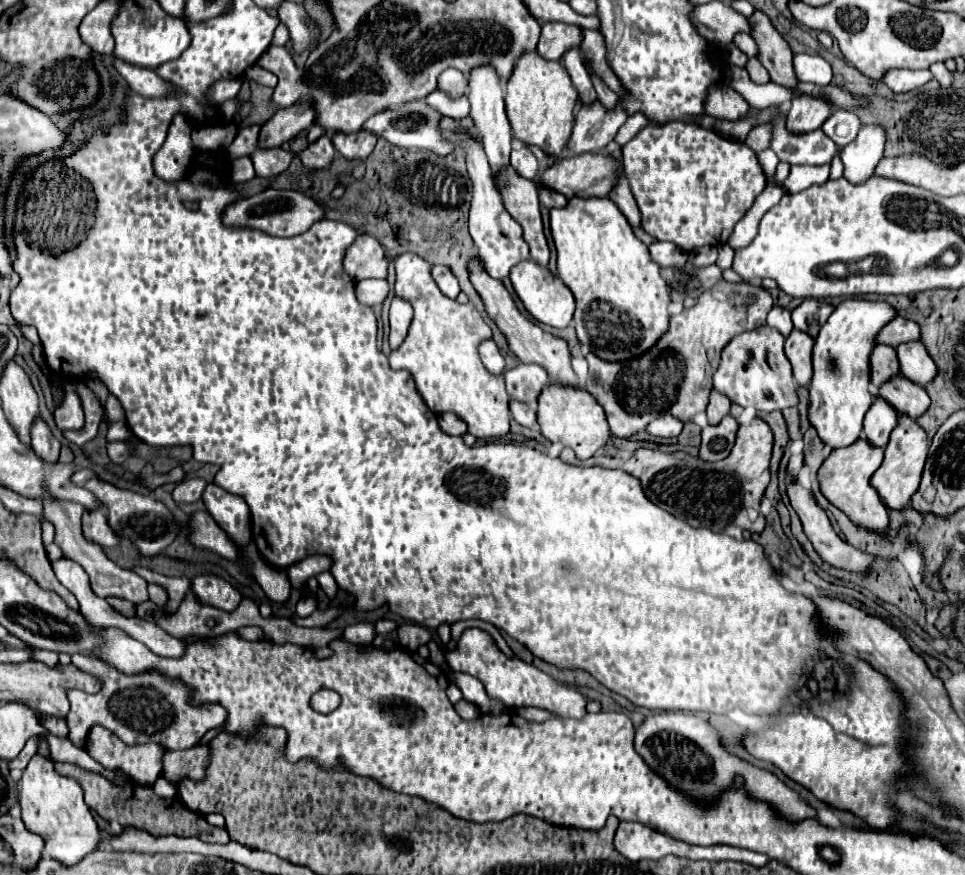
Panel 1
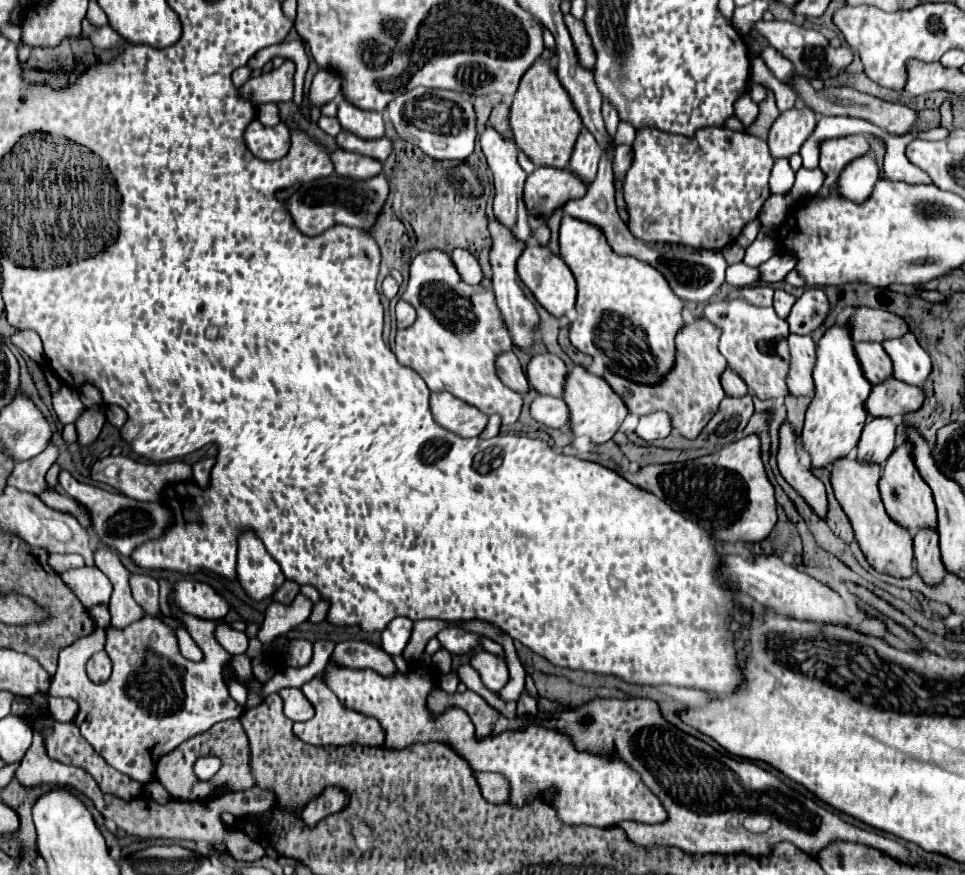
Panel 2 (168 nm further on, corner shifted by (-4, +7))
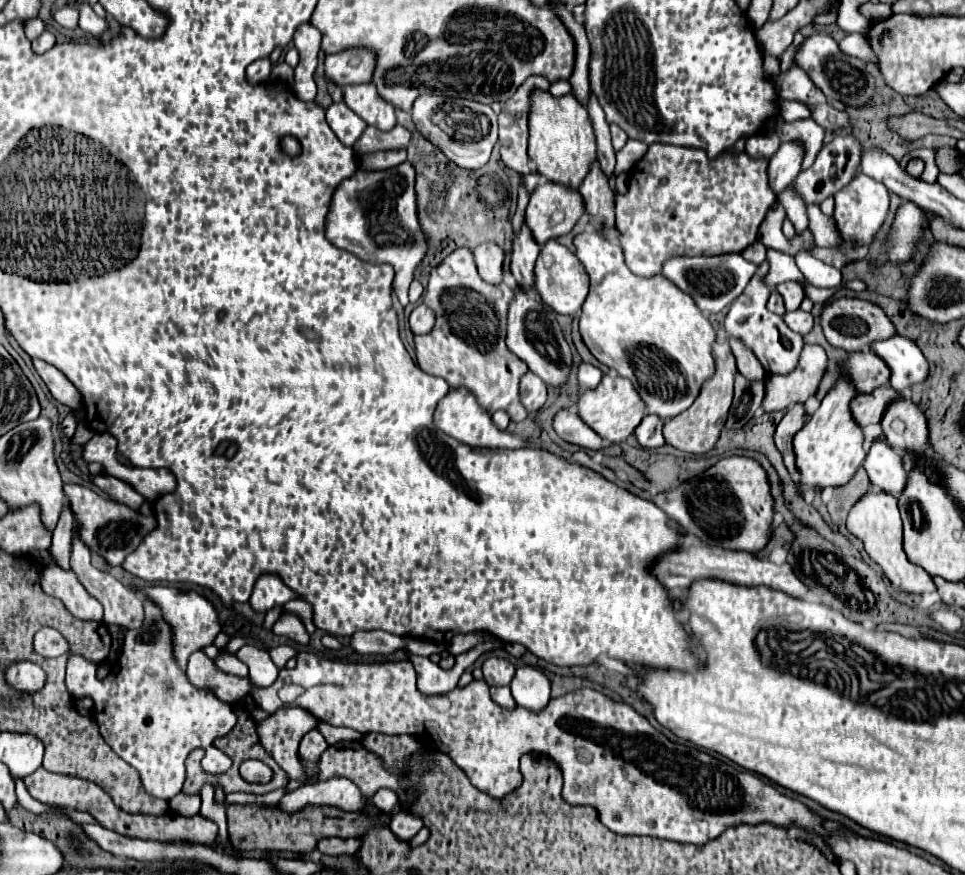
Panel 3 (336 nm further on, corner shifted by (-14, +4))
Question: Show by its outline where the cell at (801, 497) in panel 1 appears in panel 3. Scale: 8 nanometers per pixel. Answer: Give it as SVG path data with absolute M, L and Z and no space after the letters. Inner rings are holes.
M796 403L792 407L788 407L786 415L782 417L782 421L778 423L776 427L776 447L778 451L782 453L784 457L784 465L786 469L792 473L798 473L796 467L794 467L794 451L792 451L792 439L794 435L804 427L806 423L806 411L804 411L804 405L802 403Z

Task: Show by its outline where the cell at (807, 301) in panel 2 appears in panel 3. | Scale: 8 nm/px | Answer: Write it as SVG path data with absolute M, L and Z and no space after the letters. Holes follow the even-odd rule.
M796 309L796 311L790 311L790 313L784 315L784 323L792 331L796 331L800 335L806 335L812 329L812 325L814 325L814 317L812 317L812 313L806 313L806 311Z

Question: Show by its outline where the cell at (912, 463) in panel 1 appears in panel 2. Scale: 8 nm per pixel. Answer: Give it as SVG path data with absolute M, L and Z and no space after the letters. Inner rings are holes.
M902 442L900 446L894 448L894 452L888 456L888 460L882 466L882 474L878 480L878 488L882 494L882 502L886 506L886 512L902 526L906 526L908 530L916 530L922 526L936 526L936 506L934 506L934 498L932 498L932 490L928 488L928 484L922 480L916 464L914 464L914 456L912 456L912 442Z

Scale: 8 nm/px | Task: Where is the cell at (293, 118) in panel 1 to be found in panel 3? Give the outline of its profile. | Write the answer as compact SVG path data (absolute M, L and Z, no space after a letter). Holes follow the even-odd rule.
M352 47L340 53L326 55L326 77L336 85L358 85L372 81L376 55L368 47Z

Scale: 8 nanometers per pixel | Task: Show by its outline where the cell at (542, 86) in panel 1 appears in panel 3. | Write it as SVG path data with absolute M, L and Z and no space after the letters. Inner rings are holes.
M536 91L530 101L530 145L528 155L536 165L536 171L552 183L560 183L570 189L578 189L596 161L596 137L592 121L584 105L572 95L560 99L550 93Z

